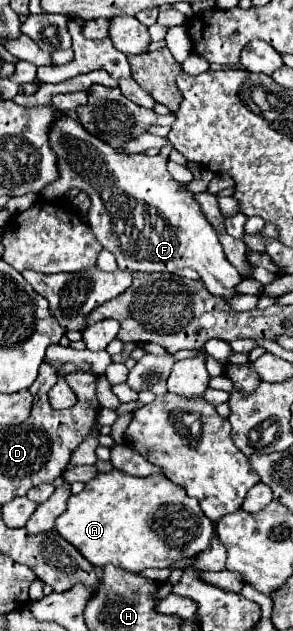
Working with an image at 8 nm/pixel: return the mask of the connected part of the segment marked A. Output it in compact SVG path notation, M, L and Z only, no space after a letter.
M113 469L111 473L101 473L91 479L79 495L71 495L67 511L55 521L55 531L69 541L79 553L95 567L105 567L113 563L125 571L139 573L149 567L171 567L181 559L197 557L199 553L211 547L213 523L205 517L199 507L199 501L189 497L179 485L171 483L163 475L133 477L123 471Z

